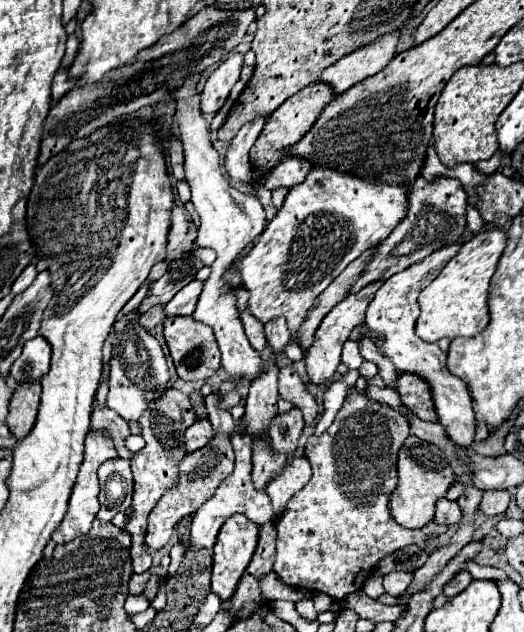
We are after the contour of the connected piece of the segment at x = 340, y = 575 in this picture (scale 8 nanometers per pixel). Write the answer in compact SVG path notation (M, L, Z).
M354 386L348 388L348 396L342 408L336 412L332 426L322 434L312 434L306 442L304 456L312 466L310 482L296 492L276 522L276 560L274 572L288 584L308 588L308 592L324 592L334 600L342 600L350 592L358 592L364 580L372 574L378 560L390 552L408 546L424 544L422 528L402 528L388 512L388 496L396 486L396 460L402 442L410 436L406 418L386 404L370 400Z

